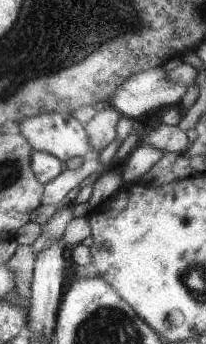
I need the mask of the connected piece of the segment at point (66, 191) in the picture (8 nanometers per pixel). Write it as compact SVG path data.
M93 157L87 159L77 170L63 171L54 181L44 186L42 204L59 207L72 197L82 181L93 173L99 173L101 169L104 168L101 167L100 161Z

